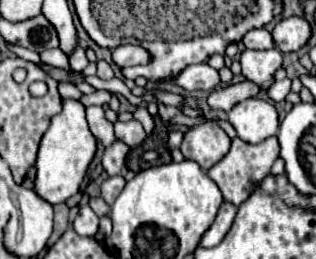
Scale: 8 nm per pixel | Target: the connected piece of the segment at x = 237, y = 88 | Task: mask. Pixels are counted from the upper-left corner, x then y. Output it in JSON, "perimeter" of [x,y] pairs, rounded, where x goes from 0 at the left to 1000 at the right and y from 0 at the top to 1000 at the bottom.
{"perimeter":[[[775,309],[775,317],[763,317],[763,324],[725,324],[725,332],[712,332],[712,340],[674,347],[674,355],[661,363],[655,394],[661,394],[661,409],[680,417],[680,425],[693,417],[693,425],[725,432],[744,402],[756,402],[756,394],[769,394],[769,386],[782,386],[782,378],[807,378],[820,355],[826,355],[826,340],[820,340],[813,324]]]}

